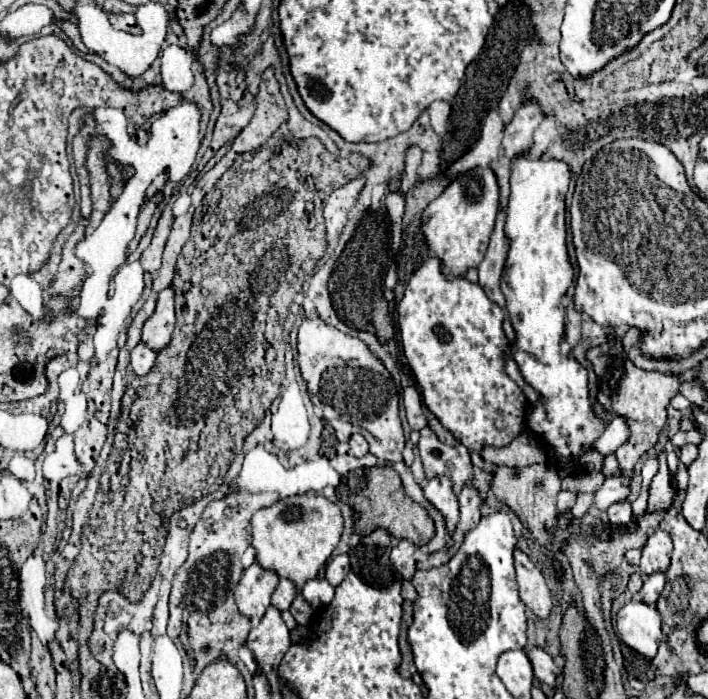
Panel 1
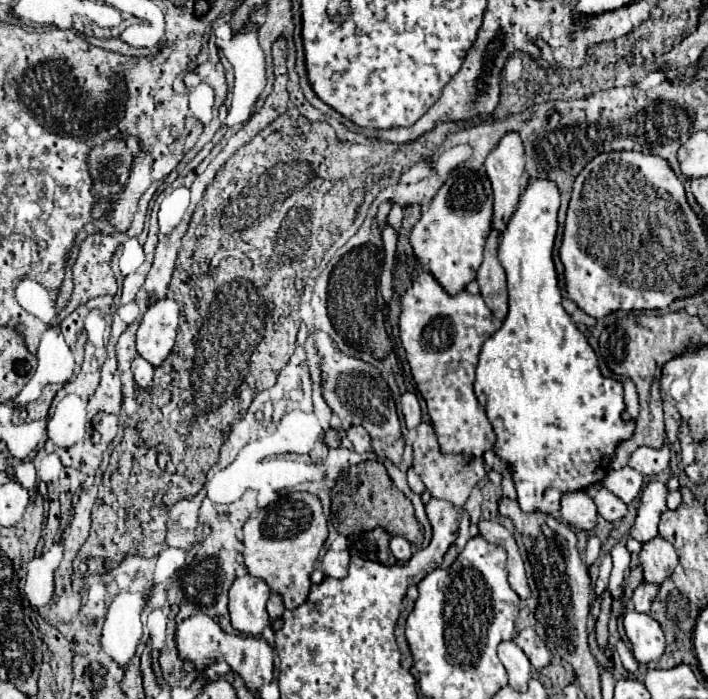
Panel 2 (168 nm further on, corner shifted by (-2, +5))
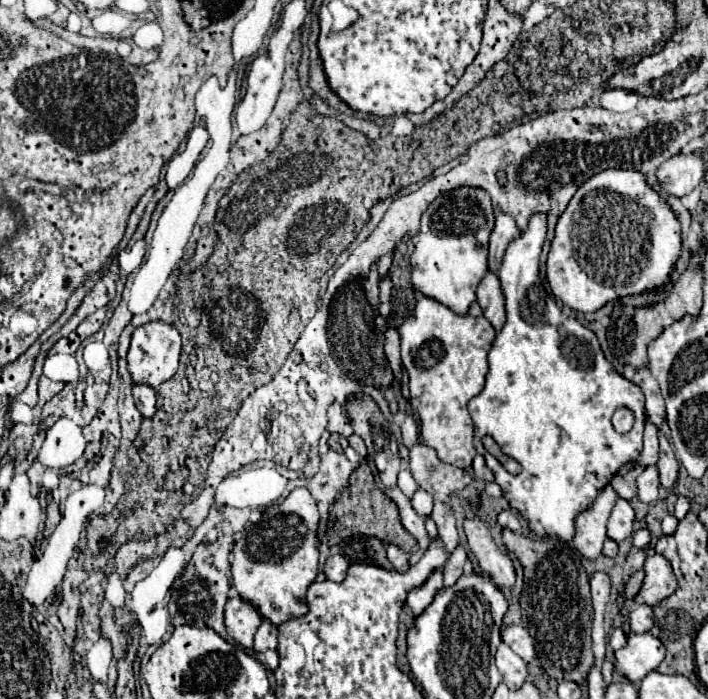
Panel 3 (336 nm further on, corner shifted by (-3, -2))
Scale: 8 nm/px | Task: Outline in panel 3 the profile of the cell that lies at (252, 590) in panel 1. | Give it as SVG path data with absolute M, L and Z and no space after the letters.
M233 597L225 605L225 629L227 633L243 647L253 647L253 637L257 627L261 625L259 613L251 609L245 601L239 601L239 597Z

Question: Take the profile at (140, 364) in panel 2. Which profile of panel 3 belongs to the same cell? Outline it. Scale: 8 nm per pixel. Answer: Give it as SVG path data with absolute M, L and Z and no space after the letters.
M135 385L133 399L135 399L135 407L139 409L139 413L145 419L151 419L155 413L155 389L151 389L149 385Z

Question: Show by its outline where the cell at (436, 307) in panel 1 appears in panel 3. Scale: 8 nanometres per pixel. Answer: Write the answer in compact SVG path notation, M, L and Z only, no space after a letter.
M421 295L413 313L401 325L399 335L403 367L409 375L409 403L419 421L423 443L433 447L443 463L469 469L477 451L473 447L467 403L485 385L487 353L495 339L491 323L485 317L461 317L435 299Z

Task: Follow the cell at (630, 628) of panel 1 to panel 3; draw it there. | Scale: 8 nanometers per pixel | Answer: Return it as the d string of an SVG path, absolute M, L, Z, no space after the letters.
M629 633L625 647L615 651L615 671L627 681L637 683L655 671L665 657L663 643L651 633Z

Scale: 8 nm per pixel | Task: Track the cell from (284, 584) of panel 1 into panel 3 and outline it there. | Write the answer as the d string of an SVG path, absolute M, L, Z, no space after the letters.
M263 621L255 635L255 645L253 645L255 653L263 653L267 649L277 649L277 633L279 633L279 629L275 625L271 625L269 621Z

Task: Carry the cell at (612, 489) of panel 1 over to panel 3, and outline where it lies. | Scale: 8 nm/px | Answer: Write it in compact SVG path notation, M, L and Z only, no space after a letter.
M647 467L639 477L637 477L637 485L639 485L639 501L643 503L651 503L657 501L659 495L659 471L657 467Z

